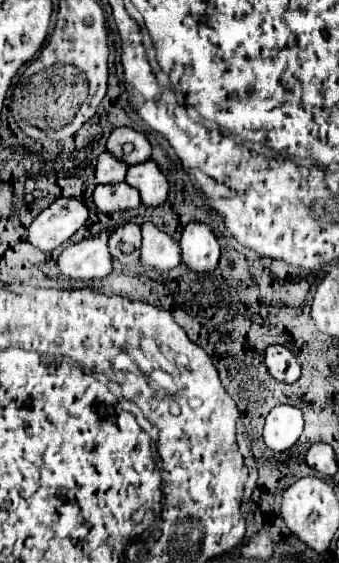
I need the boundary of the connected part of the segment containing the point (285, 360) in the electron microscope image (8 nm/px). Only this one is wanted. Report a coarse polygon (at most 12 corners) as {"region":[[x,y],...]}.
{"region":[[286,347],[264,353],[268,373],[282,383],[300,377],[300,365]]}

